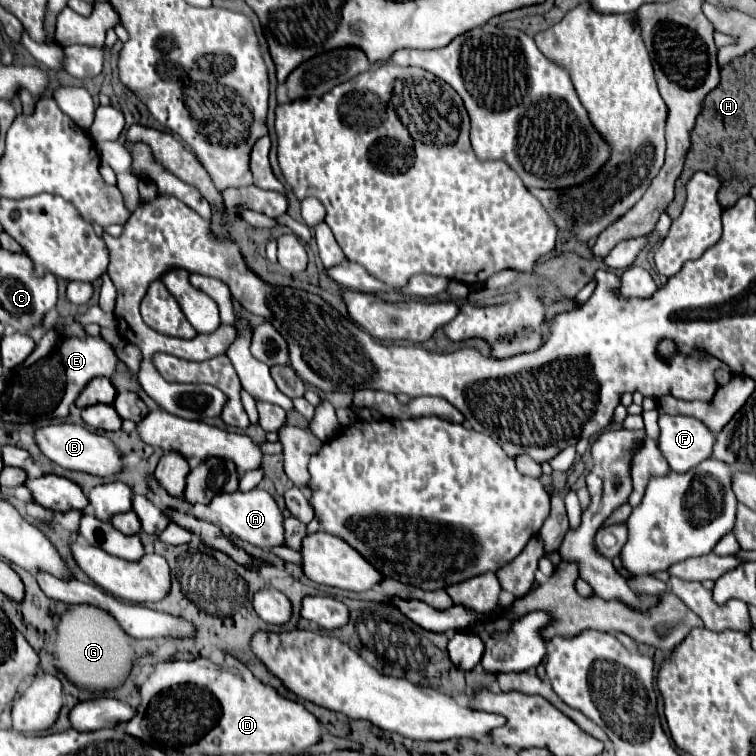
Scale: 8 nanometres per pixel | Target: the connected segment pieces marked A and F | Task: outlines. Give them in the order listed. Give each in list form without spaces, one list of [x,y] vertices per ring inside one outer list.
[[[252,489],[248,493],[234,491],[214,497],[210,505],[196,504],[191,513],[218,525],[226,535],[236,535],[256,547],[282,547],[284,545],[284,515],[268,491]]]
[[[660,415],[658,447],[672,471],[684,473],[712,455],[716,435],[696,417]]]

